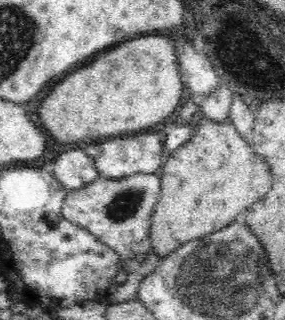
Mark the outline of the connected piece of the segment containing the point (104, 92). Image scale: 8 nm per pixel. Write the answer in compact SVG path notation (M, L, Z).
M143 36L123 42L119 48L95 58L89 70L79 70L65 76L63 82L59 82L41 102L39 114L45 130L59 142L81 142L85 138L142 132L149 126L163 122L178 108L183 96L182 90L185 88L185 83L181 81L176 49L175 42L169 36Z

